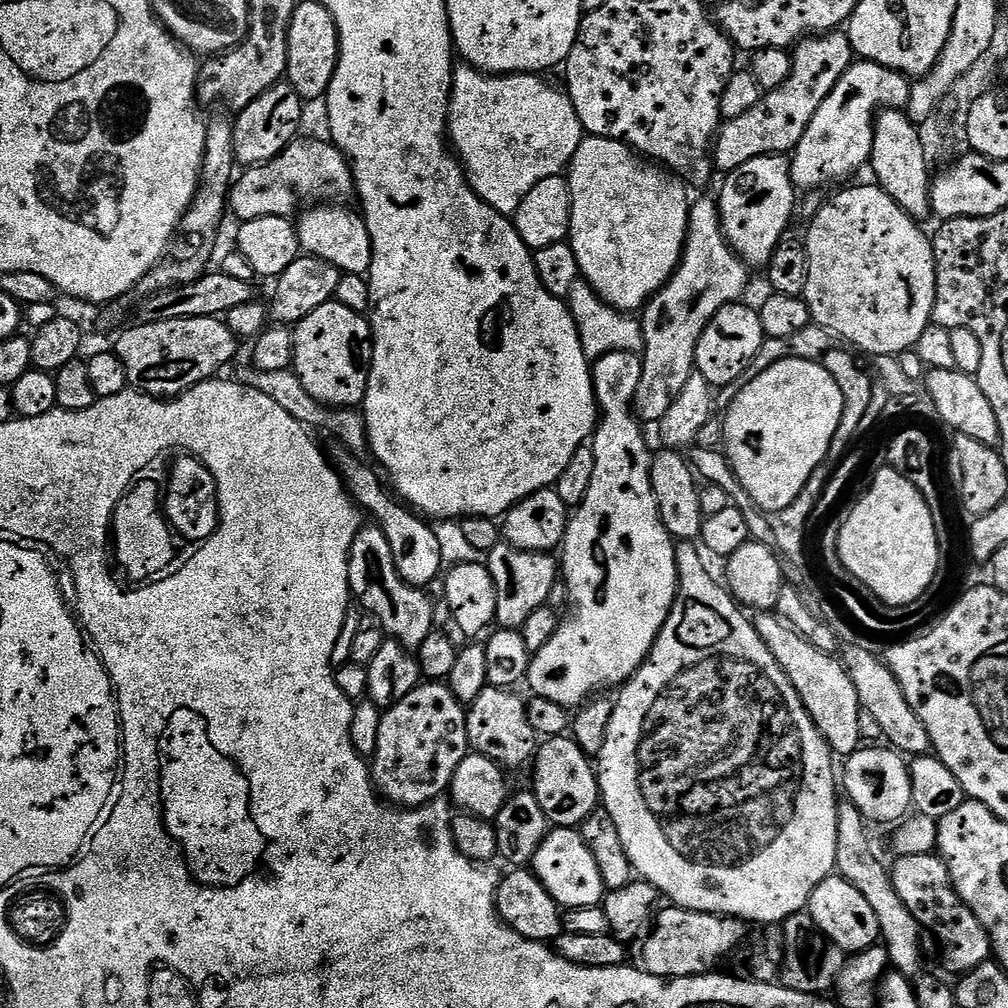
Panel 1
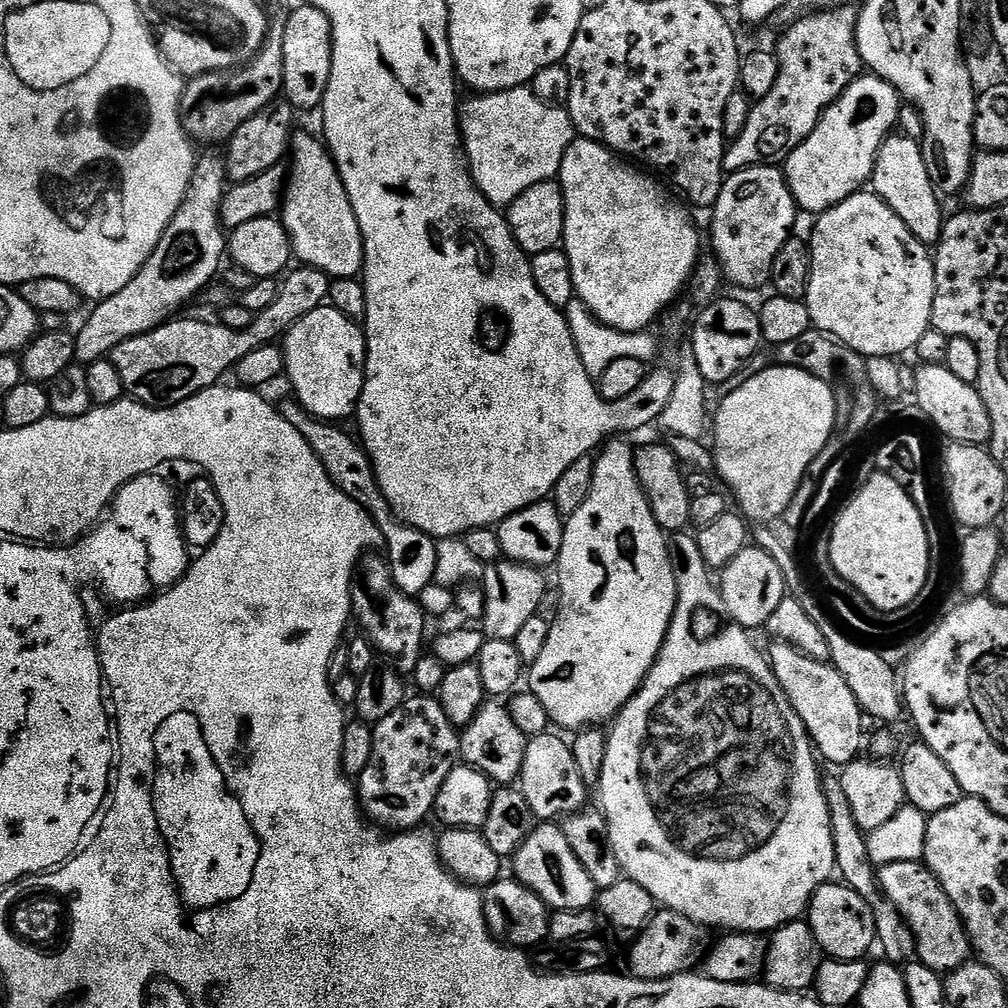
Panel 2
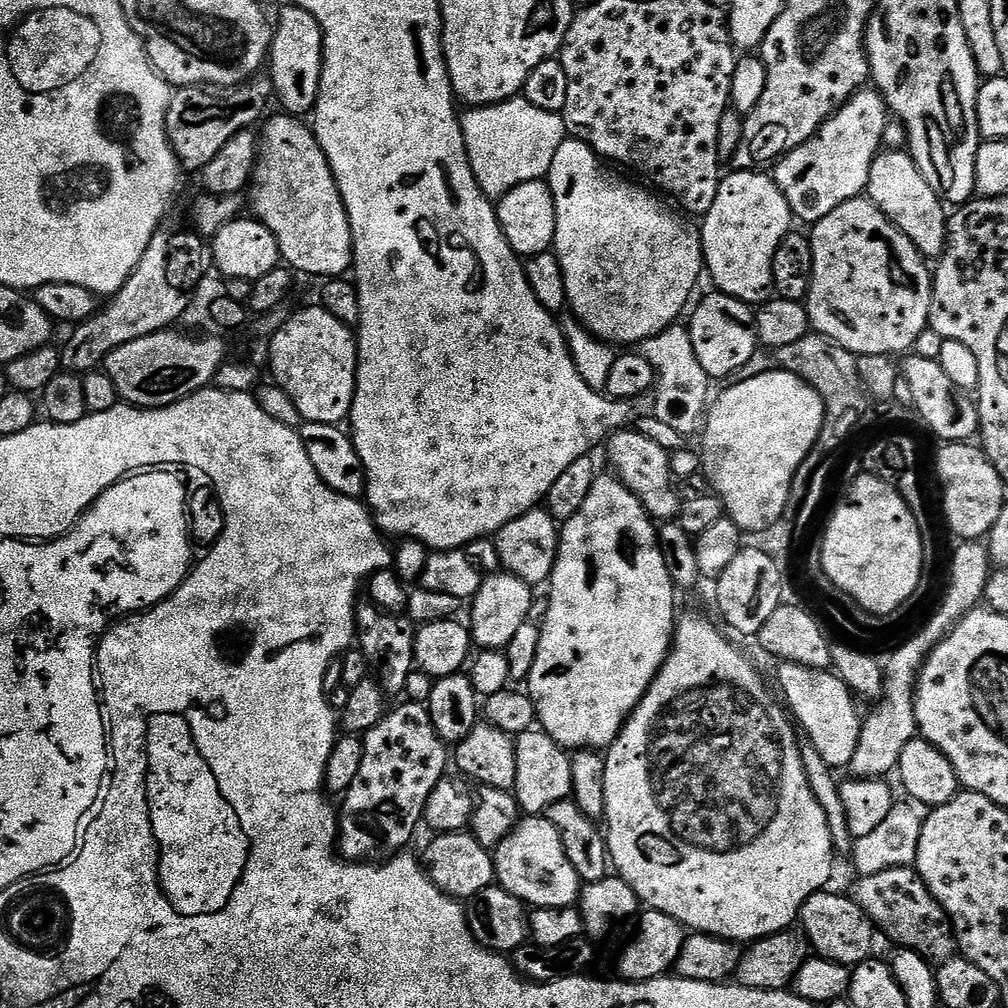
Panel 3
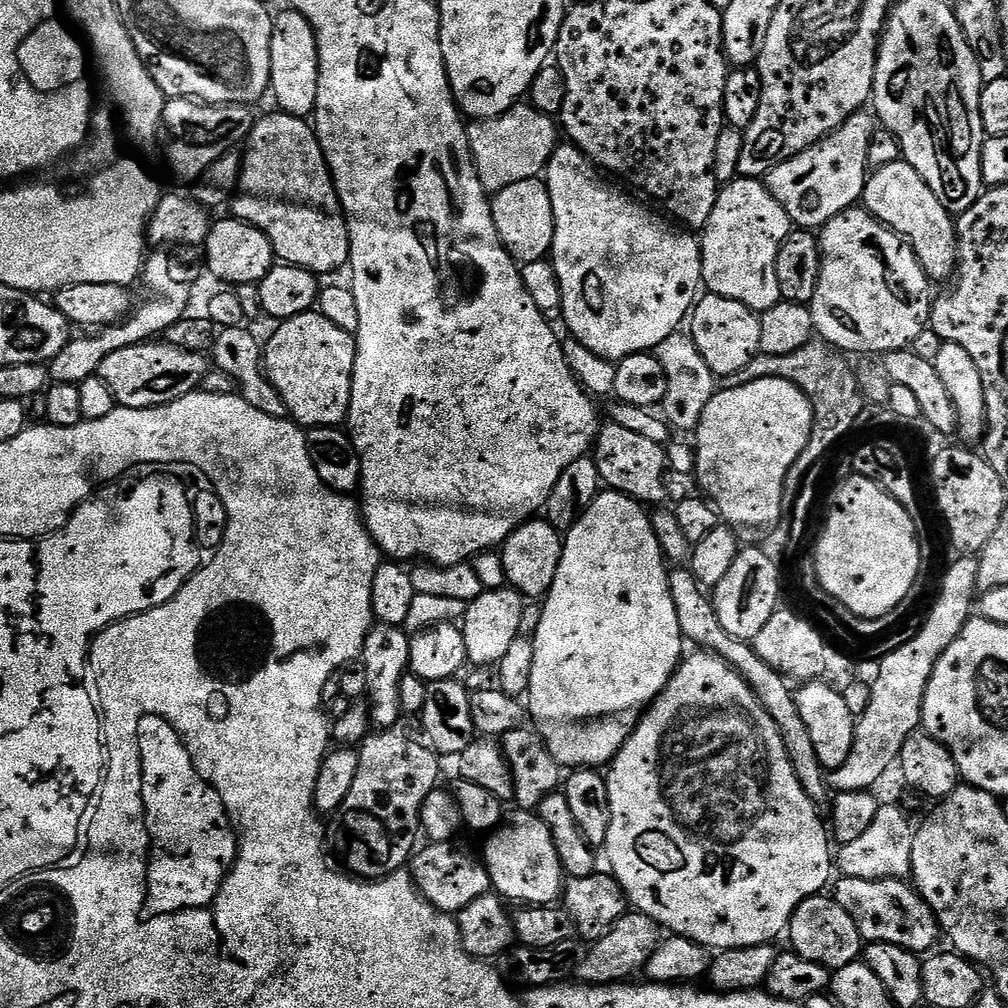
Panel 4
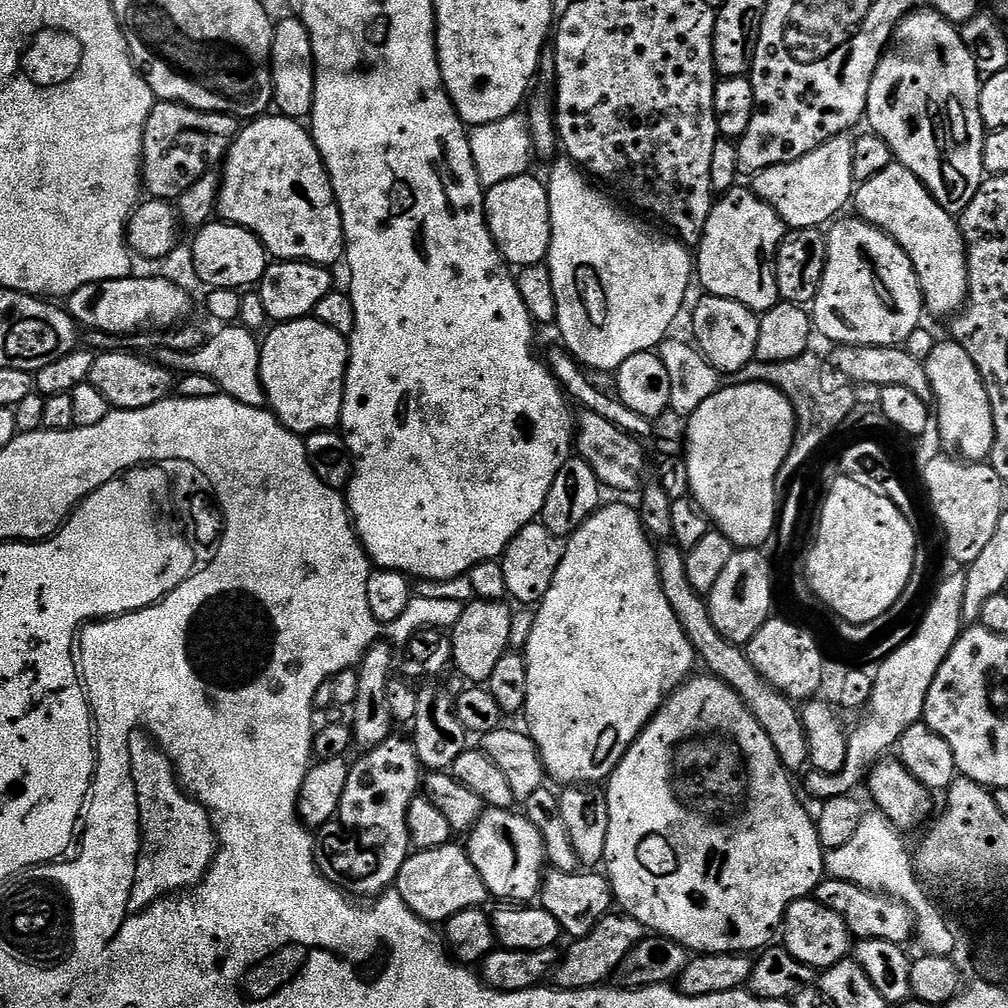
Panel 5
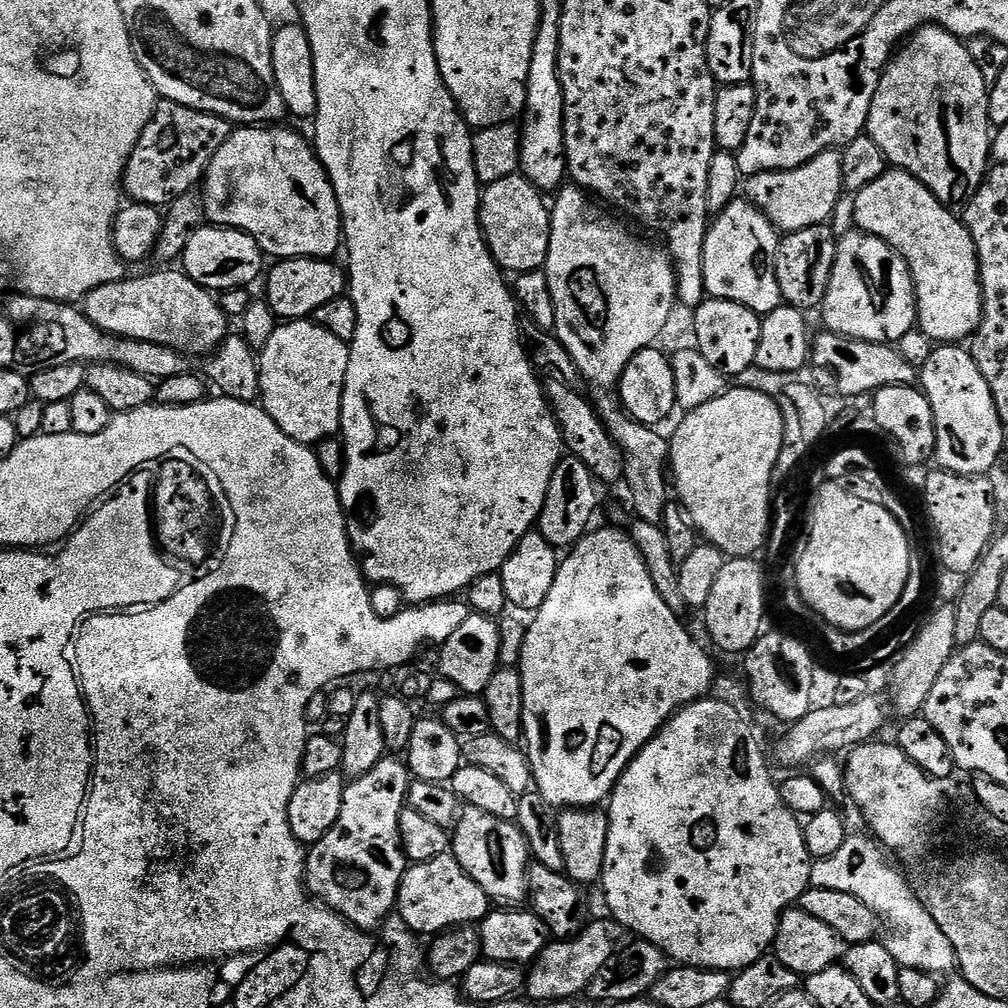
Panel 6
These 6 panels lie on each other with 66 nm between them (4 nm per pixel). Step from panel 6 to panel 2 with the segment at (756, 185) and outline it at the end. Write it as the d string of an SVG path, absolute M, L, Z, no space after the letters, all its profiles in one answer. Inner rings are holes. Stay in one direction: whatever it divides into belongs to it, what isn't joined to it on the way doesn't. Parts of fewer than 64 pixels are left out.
M861 74L854 82L850 82L850 86L846 86L843 94L824 111L818 126L814 126L812 133L795 150L789 152L783 161L782 171L788 179L792 196L796 199L797 209L801 213L819 214L830 210L838 206L838 202L861 191L871 181L876 155L897 127L901 105L900 91L890 86L890 82L886 82L881 76Z

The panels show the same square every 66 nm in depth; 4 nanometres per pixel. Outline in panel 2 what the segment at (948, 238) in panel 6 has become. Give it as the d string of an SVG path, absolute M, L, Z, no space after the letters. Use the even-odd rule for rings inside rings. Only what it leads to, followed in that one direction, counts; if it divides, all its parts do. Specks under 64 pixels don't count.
M903 134L889 135L876 155L870 188L878 198L882 198L882 202L886 202L886 206L890 206L890 210L894 210L894 214L898 214L898 218L902 218L902 222L906 222L914 238L929 246L938 243L946 212L940 209L941 197L926 170L924 149L919 139Z

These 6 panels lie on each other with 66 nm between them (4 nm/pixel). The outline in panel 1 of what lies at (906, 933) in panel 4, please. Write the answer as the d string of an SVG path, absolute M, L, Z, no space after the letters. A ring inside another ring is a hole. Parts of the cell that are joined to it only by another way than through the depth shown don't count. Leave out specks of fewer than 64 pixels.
M936 854L896 856L893 861L890 864L890 871L894 890L898 890L898 898L902 898L902 902L906 902L906 910L910 910L910 914L914 914L914 918L920 923L921 929L927 935L929 932L936 939L936 944L940 947L940 960L944 963L945 970L956 972L955 974L963 974L969 972L972 968L976 968L979 964L985 963L989 959L992 950L988 932L974 918L970 908L962 902L962 898L952 887L952 879L950 878L947 862L941 860L939 855Z

